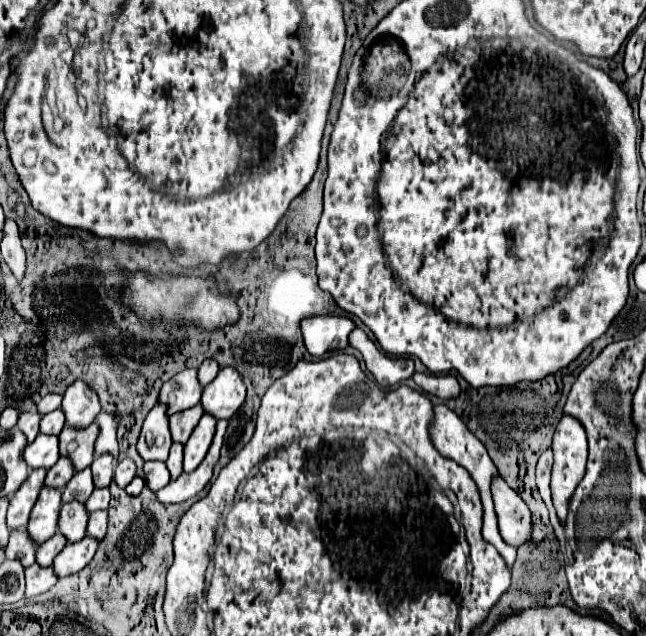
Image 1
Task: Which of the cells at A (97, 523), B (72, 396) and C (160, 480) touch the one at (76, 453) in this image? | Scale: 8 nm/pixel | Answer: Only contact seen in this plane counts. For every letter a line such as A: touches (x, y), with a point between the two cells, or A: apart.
A: apart
B: touches (79, 427)
C: apart

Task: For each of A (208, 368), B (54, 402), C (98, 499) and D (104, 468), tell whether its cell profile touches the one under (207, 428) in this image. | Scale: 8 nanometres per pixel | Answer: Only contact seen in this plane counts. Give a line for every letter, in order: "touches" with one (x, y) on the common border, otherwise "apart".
A: apart
B: apart
C: apart
D: apart

